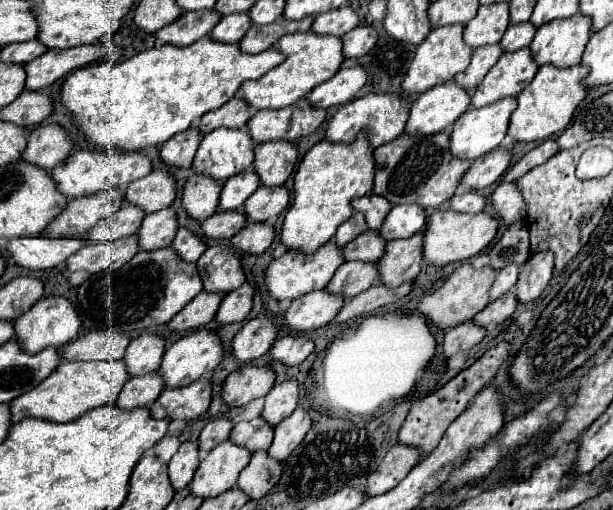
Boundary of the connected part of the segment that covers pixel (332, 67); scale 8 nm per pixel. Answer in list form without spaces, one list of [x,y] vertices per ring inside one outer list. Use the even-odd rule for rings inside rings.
[[[302,32],[302,34],[288,34],[278,40],[276,50],[286,56],[286,60],[278,66],[274,66],[268,74],[264,74],[256,82],[244,82],[240,86],[240,96],[242,100],[252,108],[252,110],[278,110],[286,108],[300,98],[304,98],[314,86],[322,84],[324,80],[332,78],[344,56],[342,56],[342,40],[340,38],[326,38],[326,36],[316,36],[312,32]]]

